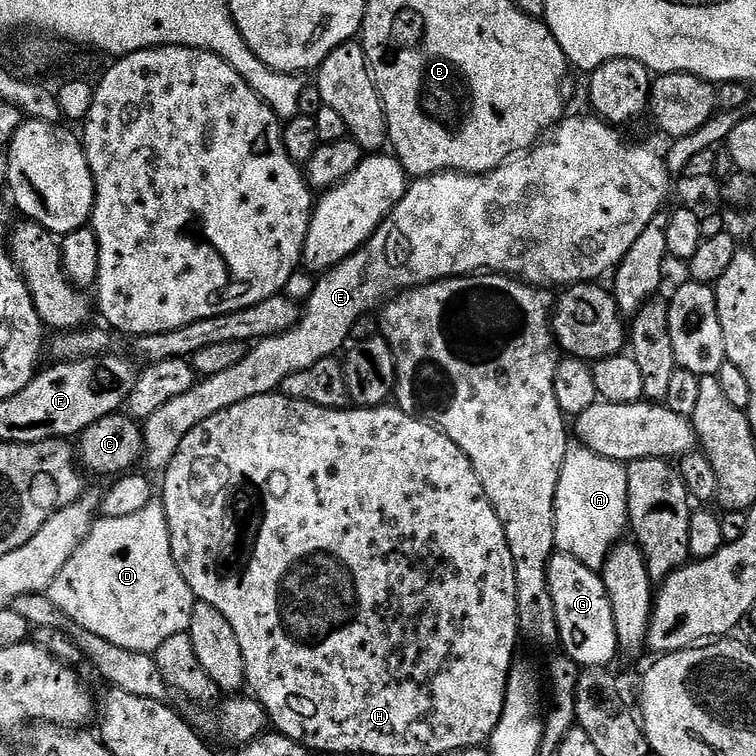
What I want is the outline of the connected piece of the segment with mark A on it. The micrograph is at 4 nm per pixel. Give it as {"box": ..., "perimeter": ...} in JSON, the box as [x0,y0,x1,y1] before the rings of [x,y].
{"box":[553,446,628,569],"perimeter":[[[583,446],[569,447],[558,478],[553,518],[556,548],[590,569],[601,569],[613,543],[612,531],[628,524],[628,473],[625,465],[619,460],[594,454],[594,450]]]}

